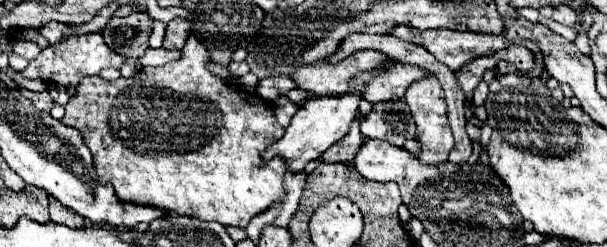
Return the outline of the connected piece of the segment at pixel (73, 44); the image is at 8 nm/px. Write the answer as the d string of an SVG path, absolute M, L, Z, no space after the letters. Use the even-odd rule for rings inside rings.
M96 32L96 34L82 34L82 36L66 36L66 38L62 38L58 44L52 44L46 50L42 50L40 56L36 60L32 60L28 64L28 68L24 72L20 72L20 74L26 76L26 78L42 78L46 82L60 84L60 86L68 88L68 86L78 86L78 82L84 76L94 76L106 66L120 68L122 62L124 62L124 58L120 54L112 52L104 44L102 34Z

